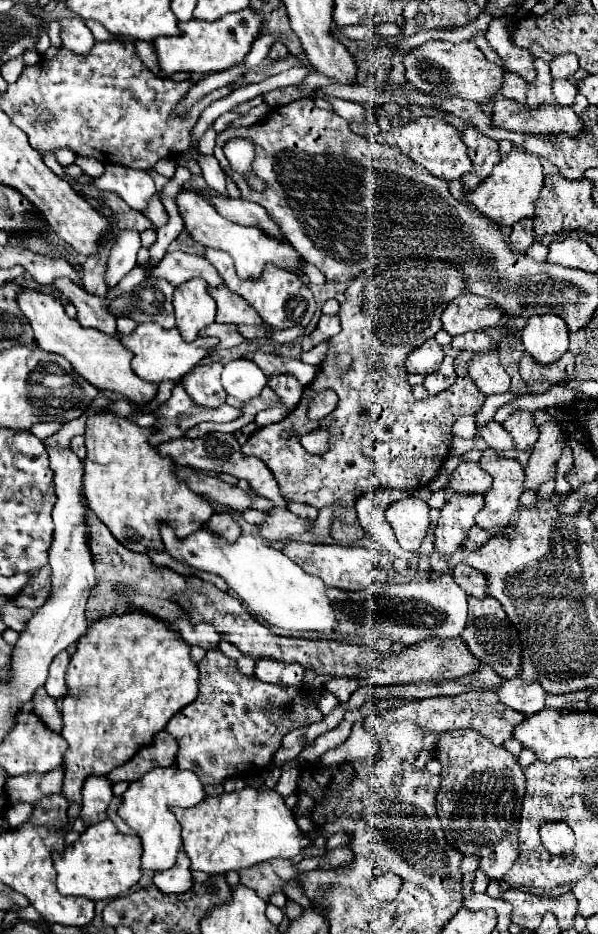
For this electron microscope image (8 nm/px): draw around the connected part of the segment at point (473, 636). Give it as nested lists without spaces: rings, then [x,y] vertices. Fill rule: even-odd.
[[[469,596],[467,602],[469,602],[469,616],[467,616],[467,626],[461,632],[461,640],[481,662],[491,664],[501,678],[507,678],[507,680],[517,678],[521,670],[521,644],[515,628],[509,624],[503,612],[503,606],[491,596],[485,596],[485,598]]]

